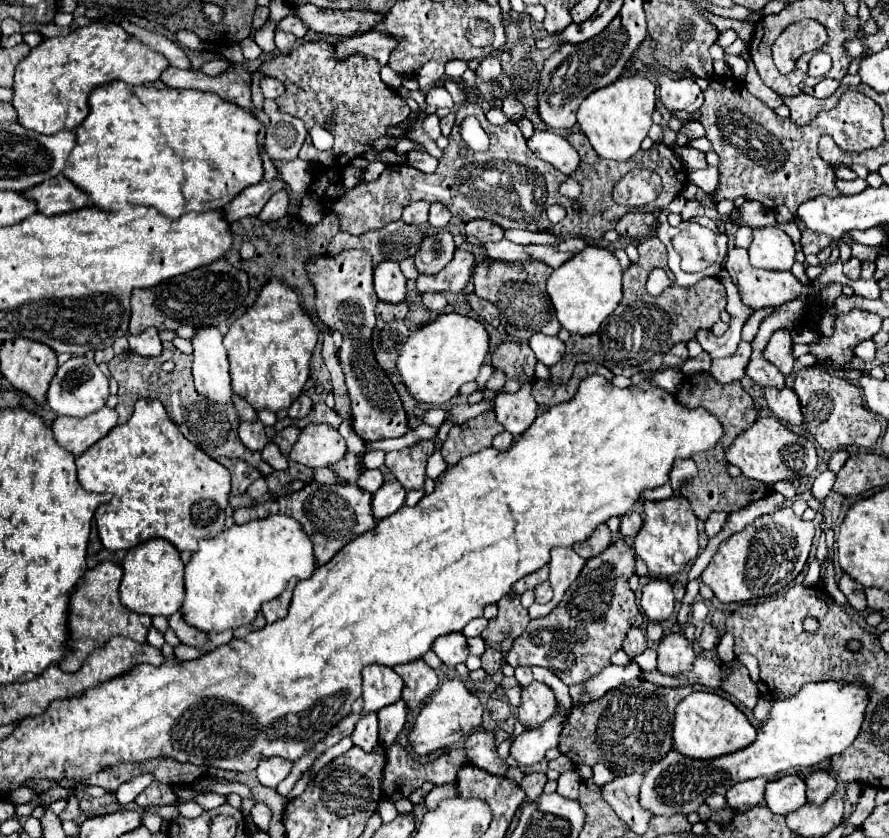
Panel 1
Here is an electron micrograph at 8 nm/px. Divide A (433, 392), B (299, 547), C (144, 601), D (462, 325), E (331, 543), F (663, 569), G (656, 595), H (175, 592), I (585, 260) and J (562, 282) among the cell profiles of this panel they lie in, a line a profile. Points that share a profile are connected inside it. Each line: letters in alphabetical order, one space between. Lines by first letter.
A D
B
C H
E
F
G
I J

